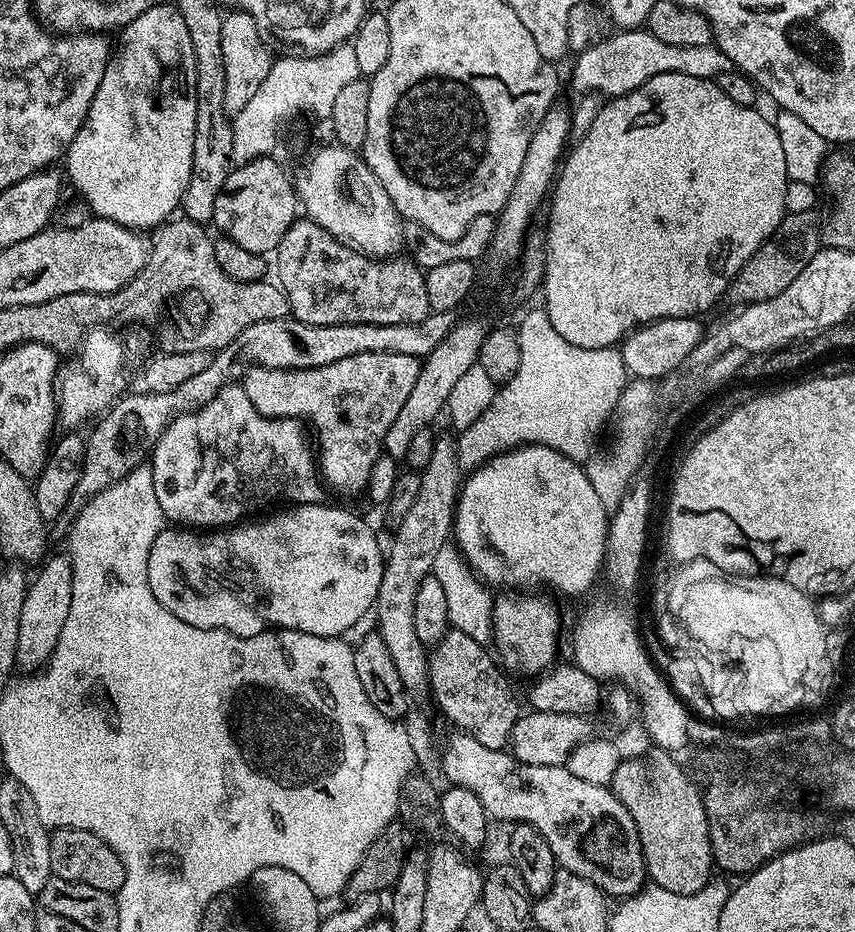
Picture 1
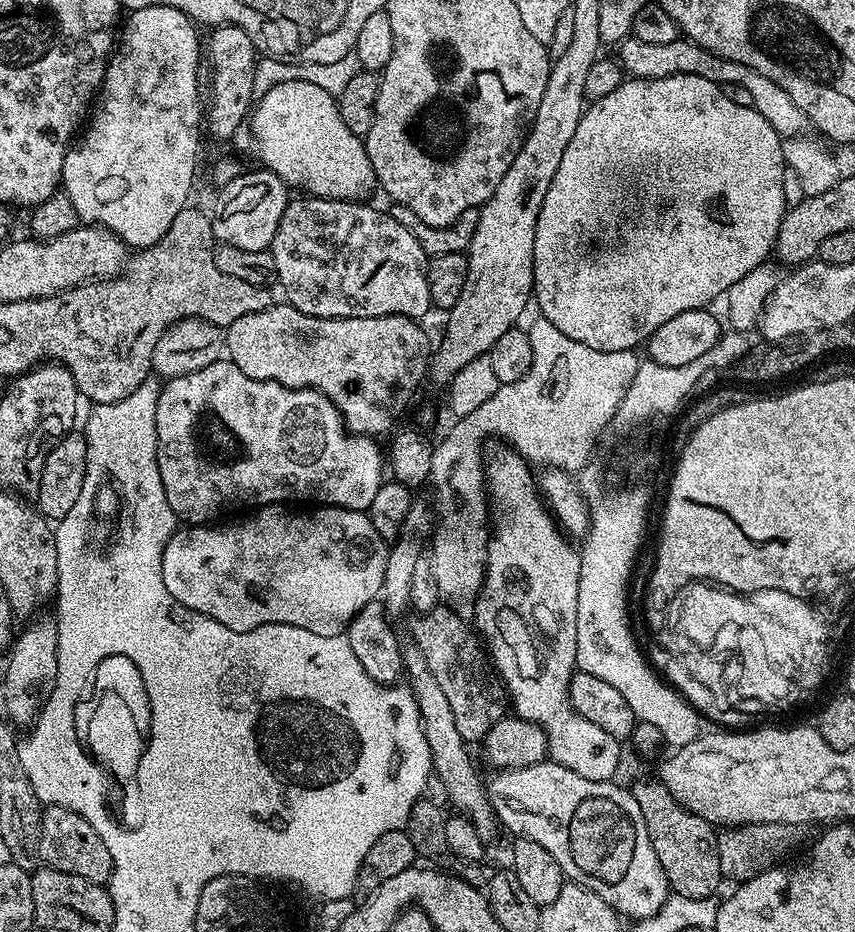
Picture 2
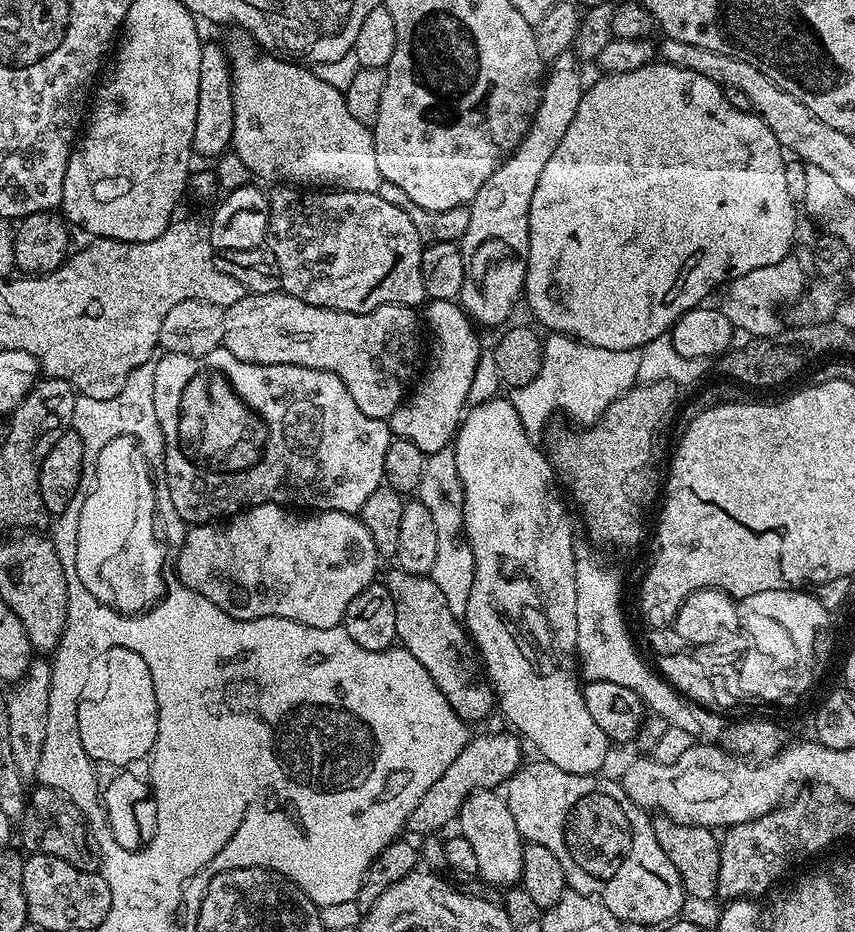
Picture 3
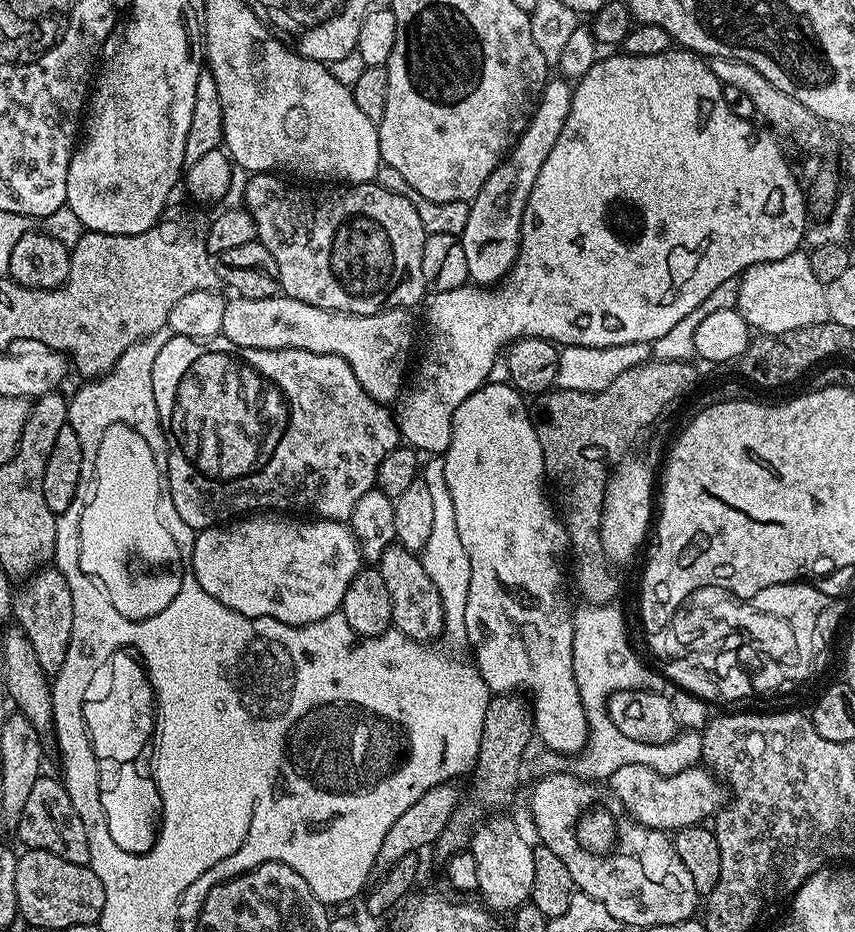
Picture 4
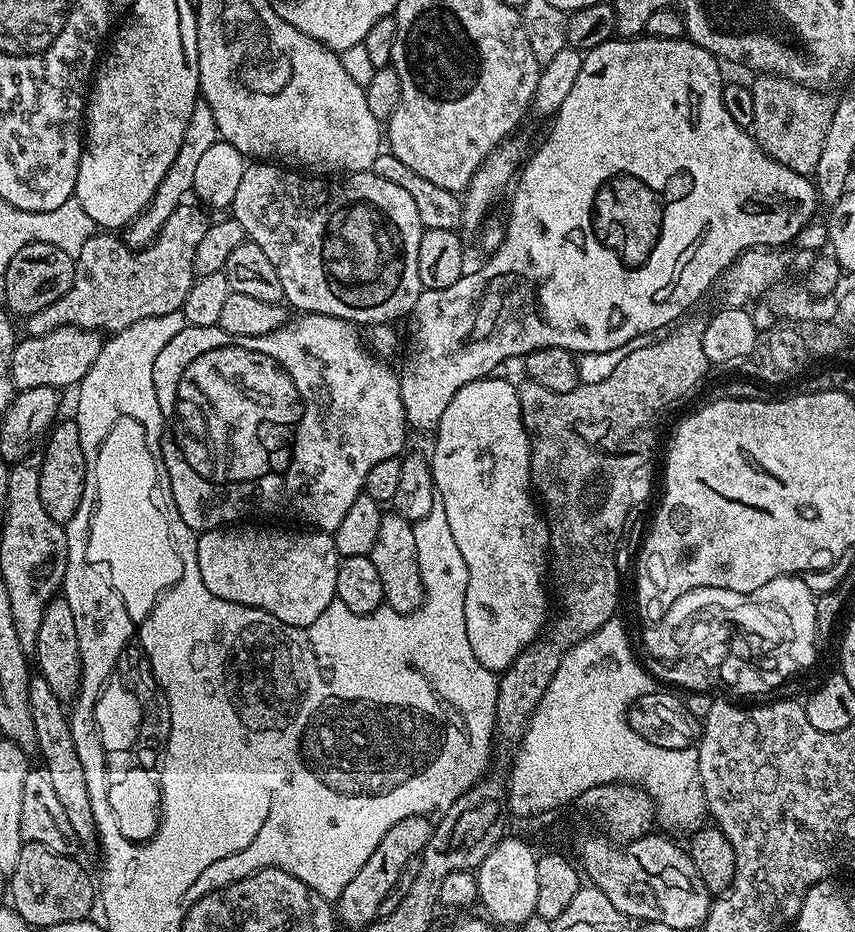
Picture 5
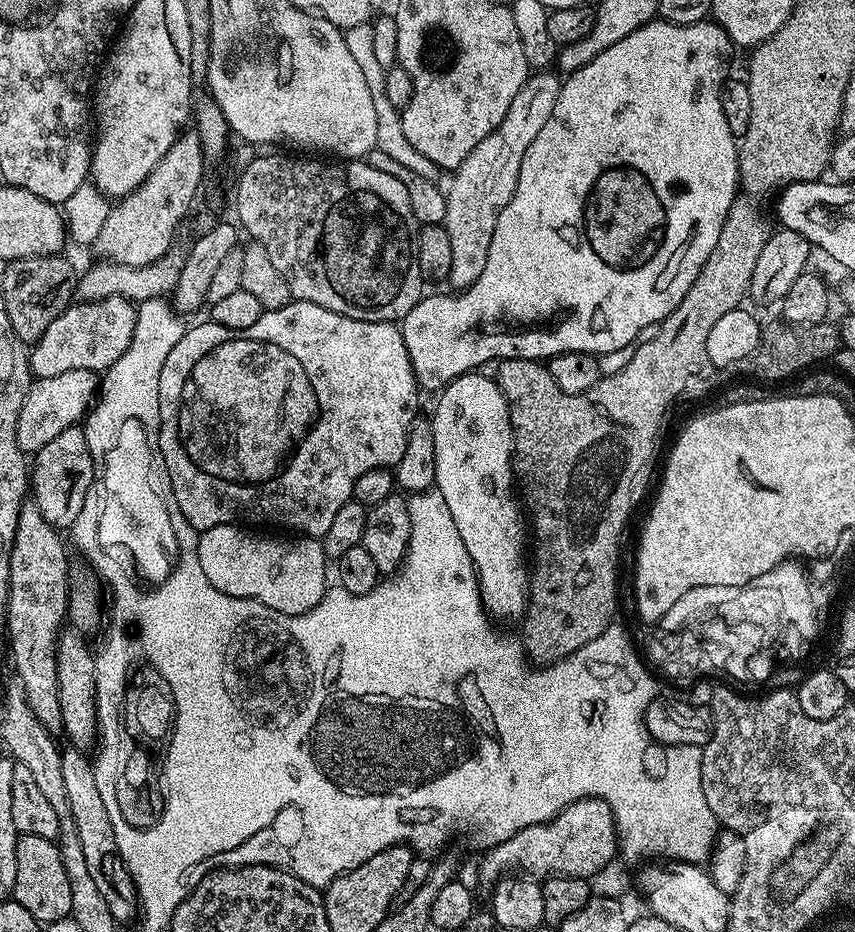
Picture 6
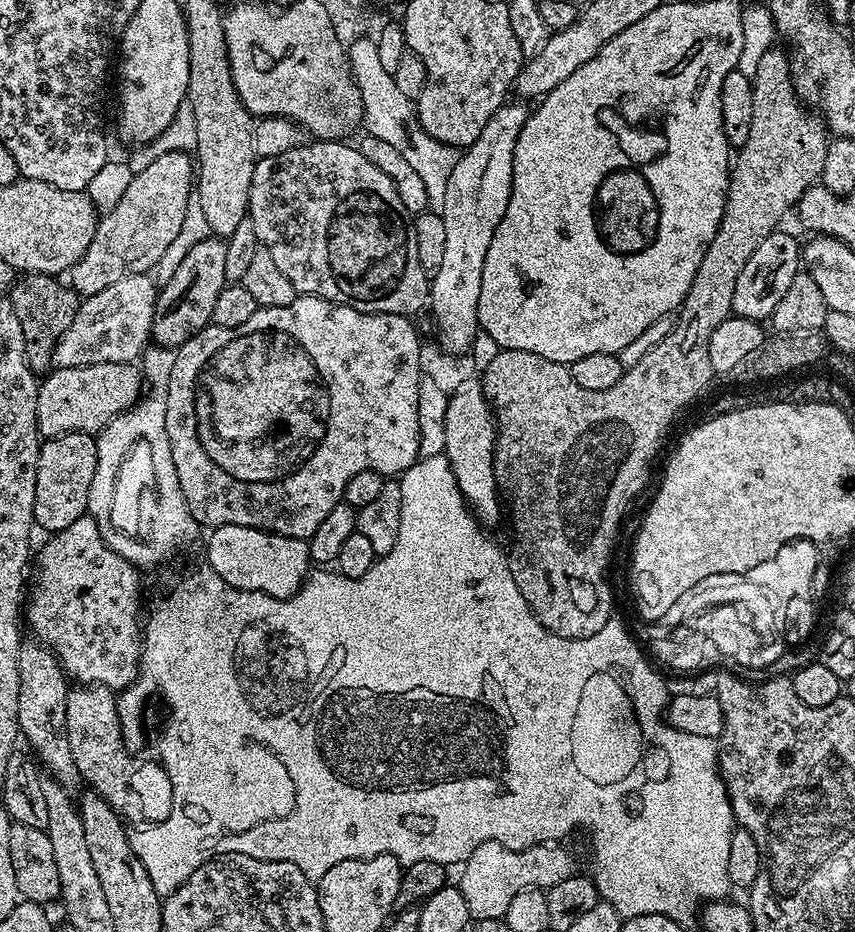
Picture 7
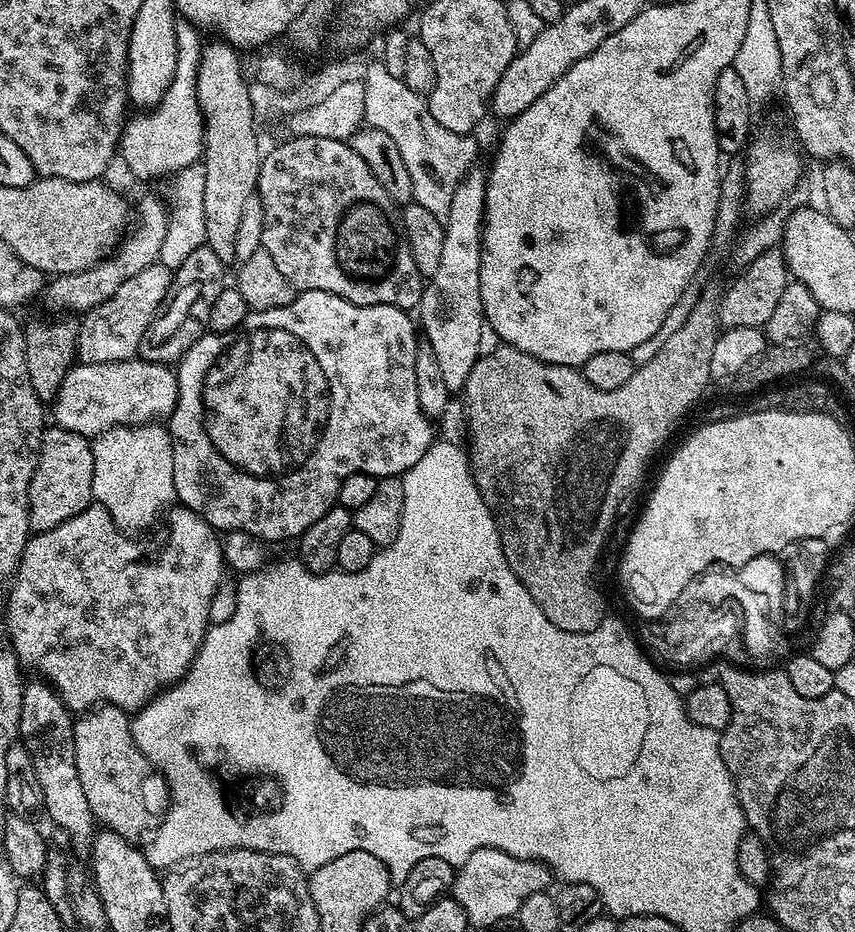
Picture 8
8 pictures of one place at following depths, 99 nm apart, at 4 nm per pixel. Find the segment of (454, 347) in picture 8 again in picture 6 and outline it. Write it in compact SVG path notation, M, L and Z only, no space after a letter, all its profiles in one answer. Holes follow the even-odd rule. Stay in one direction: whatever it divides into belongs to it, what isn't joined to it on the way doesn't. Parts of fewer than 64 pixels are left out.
M533 71L522 90L518 90L514 102L510 102L506 118L502 118L494 131L486 134L486 138L466 154L466 162L451 173L452 181L446 184L443 226L450 234L452 264L447 283L453 284L453 289L463 290L478 282L478 274L482 274L486 266L486 254L490 254L490 238L494 238L498 214L502 214L518 186L518 170L522 170L522 158L526 158L530 142L538 138L542 126L546 126L550 114L554 114L554 102L558 102L561 83L561 77L555 71Z

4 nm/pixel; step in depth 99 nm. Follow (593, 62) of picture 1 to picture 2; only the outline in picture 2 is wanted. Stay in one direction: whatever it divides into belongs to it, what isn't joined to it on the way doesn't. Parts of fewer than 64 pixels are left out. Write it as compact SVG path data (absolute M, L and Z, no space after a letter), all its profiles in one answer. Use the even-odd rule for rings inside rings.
M635 38L621 40L618 45L618 59L620 67L632 78L643 78L652 80L654 78L666 78L674 74L694 74L698 78L710 78L710 82L718 85L737 84L743 86L745 90L750 90L754 94L754 108L770 126L782 137L799 136L809 127L808 115L804 113L798 105L766 74L758 74L745 64L739 64L733 60L724 60L721 56L715 56L710 50L698 46L693 40L681 38L674 42L666 42L666 46L661 46L659 42L642 42Z

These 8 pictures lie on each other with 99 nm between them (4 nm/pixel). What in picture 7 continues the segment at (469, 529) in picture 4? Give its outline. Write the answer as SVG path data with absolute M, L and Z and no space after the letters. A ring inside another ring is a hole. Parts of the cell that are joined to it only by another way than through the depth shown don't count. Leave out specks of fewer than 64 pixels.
M479 379L464 380L448 397L446 406L446 446L443 455L447 456L454 470L454 478L460 493L468 501L477 520L485 525L492 524L502 516L502 501L496 490L494 462L492 455L496 449L496 421L488 399L484 396L484 385Z

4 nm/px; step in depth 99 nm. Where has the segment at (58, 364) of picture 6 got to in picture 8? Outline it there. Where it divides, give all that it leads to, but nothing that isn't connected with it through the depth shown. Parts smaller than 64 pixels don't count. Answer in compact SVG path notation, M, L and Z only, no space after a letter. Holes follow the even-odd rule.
M159 262L146 266L142 274L122 282L106 302L83 313L80 333L76 335L76 354L79 363L105 364L133 359L139 353L140 343L156 313L164 307L174 288L173 269Z

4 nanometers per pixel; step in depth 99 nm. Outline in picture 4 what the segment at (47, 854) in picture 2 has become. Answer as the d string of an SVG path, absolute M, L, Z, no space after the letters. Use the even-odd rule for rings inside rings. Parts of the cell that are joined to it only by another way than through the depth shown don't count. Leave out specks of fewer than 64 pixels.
M41 774L38 782L34 782L26 806L22 806L20 821L14 826L14 832L20 835L25 849L46 850L75 864L88 864L90 861L90 842L86 838L86 826L82 826L82 818L78 818L78 810L74 810L70 794L57 777L55 780L48 774Z

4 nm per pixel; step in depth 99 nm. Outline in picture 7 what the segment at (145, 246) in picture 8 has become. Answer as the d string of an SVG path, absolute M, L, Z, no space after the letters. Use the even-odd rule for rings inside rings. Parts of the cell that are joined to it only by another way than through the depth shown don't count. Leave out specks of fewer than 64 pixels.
M187 151L161 152L133 175L130 186L114 207L99 217L96 233L80 261L66 273L67 283L77 296L87 298L114 286L124 276L142 276L155 269L159 258L182 230L183 219L187 217L187 206L194 196L194 160Z

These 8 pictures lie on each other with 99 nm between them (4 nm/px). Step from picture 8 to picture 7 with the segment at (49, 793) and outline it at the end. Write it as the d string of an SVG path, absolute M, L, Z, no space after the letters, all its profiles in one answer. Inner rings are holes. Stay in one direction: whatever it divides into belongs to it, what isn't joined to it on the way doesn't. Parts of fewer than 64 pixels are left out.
M21 643L18 654L18 726L20 734L25 741L28 739L29 746L27 747L34 753L43 771L53 780L57 780L61 788L72 790L75 784L81 783L81 778L78 774L78 766L74 766L74 754L70 754L70 738L66 730L66 706L68 705L70 680L64 675L63 666L56 661L56 657L43 644L31 643Z

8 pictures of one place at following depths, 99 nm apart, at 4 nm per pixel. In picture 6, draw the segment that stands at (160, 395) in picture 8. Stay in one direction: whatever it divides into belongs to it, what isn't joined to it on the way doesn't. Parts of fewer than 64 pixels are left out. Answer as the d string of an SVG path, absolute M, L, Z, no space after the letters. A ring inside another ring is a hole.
M66 370L66 374L54 374L50 378L39 378L26 394L26 402L22 404L22 414L18 416L18 446L26 454L35 454L50 442L50 438L58 438L62 430L77 427L87 417L98 396L98 376L90 370Z

